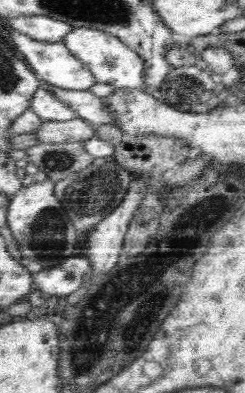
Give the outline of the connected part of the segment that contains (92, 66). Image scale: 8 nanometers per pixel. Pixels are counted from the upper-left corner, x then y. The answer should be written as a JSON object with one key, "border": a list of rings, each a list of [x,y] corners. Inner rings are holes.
{"border":[[[73,26],[61,36],[59,42],[95,74],[99,83],[125,90],[141,90],[143,87],[142,59],[115,36],[89,26]]]}

